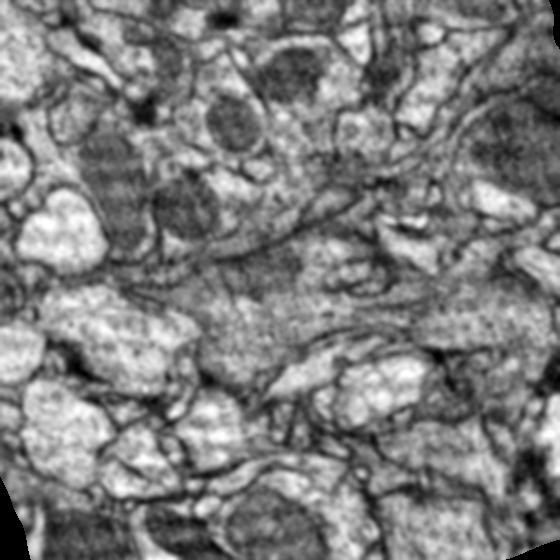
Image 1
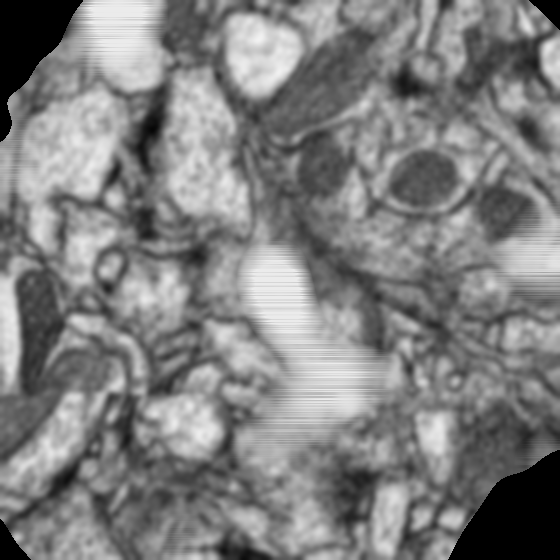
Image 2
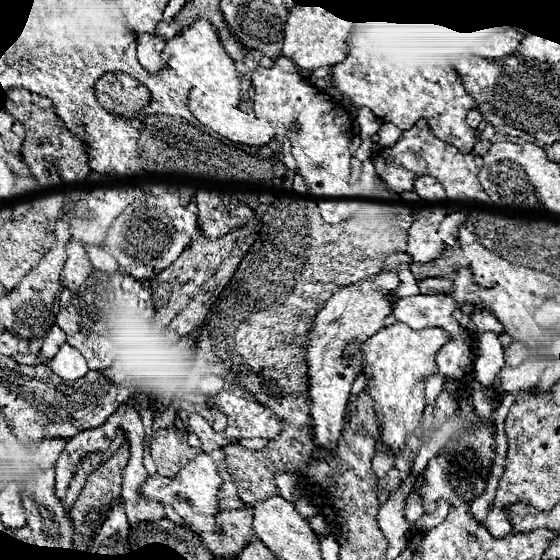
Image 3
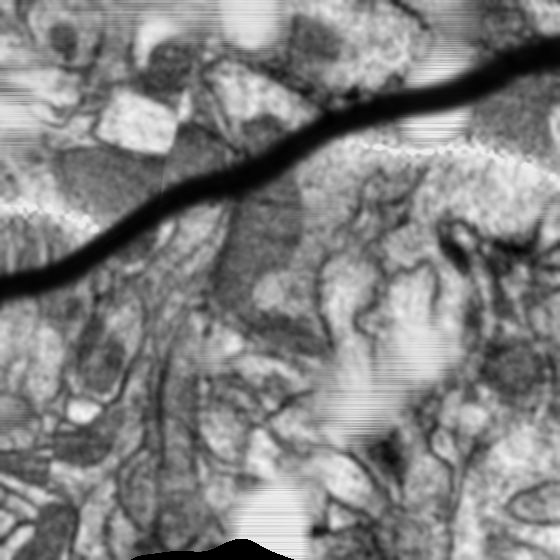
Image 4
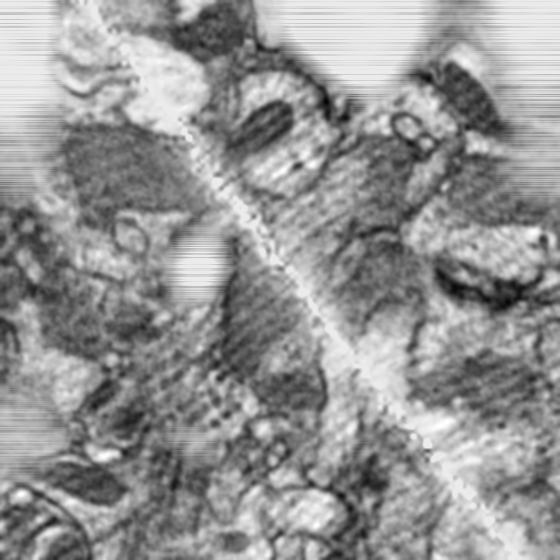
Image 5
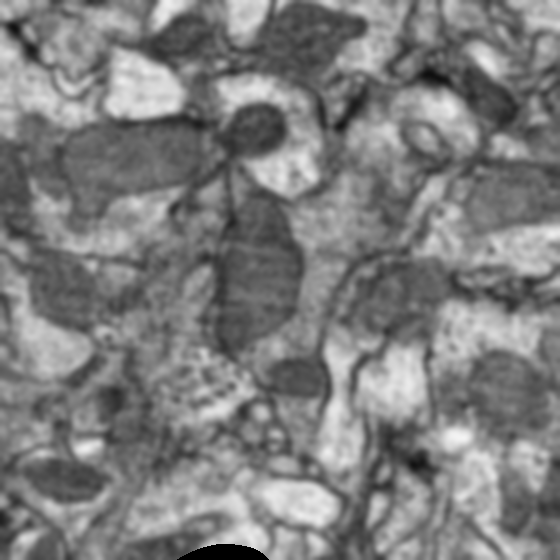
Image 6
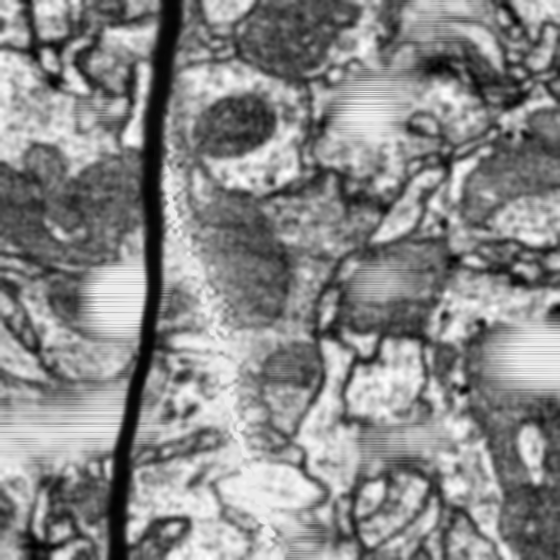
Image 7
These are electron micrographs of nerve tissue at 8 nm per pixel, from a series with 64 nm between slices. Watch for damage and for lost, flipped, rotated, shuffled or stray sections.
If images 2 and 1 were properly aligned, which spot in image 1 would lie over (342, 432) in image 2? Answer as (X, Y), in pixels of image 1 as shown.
(447, 268)

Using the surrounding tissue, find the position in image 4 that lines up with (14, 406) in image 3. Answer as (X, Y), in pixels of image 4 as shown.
(35, 488)

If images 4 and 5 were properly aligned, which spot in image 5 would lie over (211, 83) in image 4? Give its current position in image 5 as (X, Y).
(238, 80)

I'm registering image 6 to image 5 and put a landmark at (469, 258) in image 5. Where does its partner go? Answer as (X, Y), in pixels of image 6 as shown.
(484, 261)

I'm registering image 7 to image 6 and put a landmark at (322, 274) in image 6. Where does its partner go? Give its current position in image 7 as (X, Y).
(310, 271)

